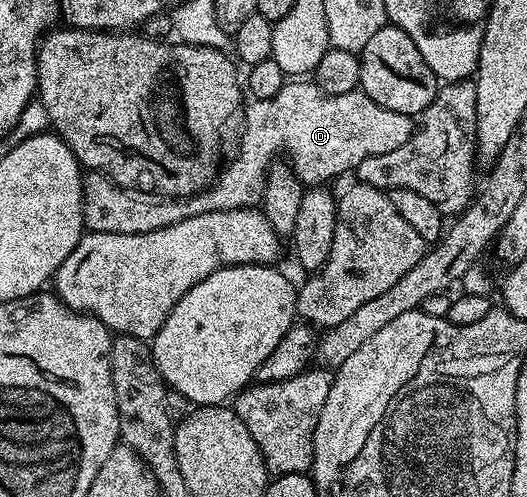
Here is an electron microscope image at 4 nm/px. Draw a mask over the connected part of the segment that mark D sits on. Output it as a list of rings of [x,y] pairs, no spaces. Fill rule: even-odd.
[[[309,79],[290,80],[275,99],[250,100],[244,106],[243,117],[244,113],[245,126],[241,129],[237,158],[229,166],[226,164],[218,172],[217,180],[200,193],[189,197],[163,197],[156,193],[122,189],[107,175],[86,172],[83,177],[86,230],[90,233],[143,235],[147,231],[159,231],[159,227],[171,227],[195,215],[256,206],[265,190],[269,166],[278,160],[281,152],[289,153],[288,164],[297,172],[302,185],[321,187],[340,173],[352,174],[357,165],[371,155],[387,155],[387,151],[403,147],[415,128],[410,114],[387,111],[387,107],[379,107],[379,103],[365,93],[354,91],[347,95],[327,95]]]

